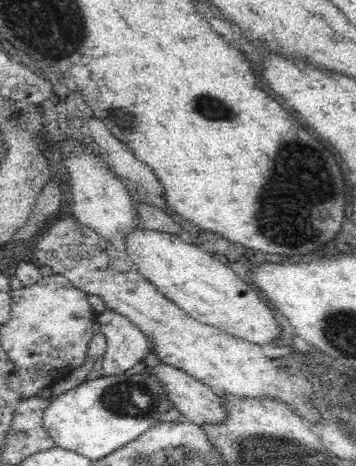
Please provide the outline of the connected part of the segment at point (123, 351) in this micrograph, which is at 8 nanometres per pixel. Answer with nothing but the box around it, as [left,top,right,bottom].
[96,310,149,376]

